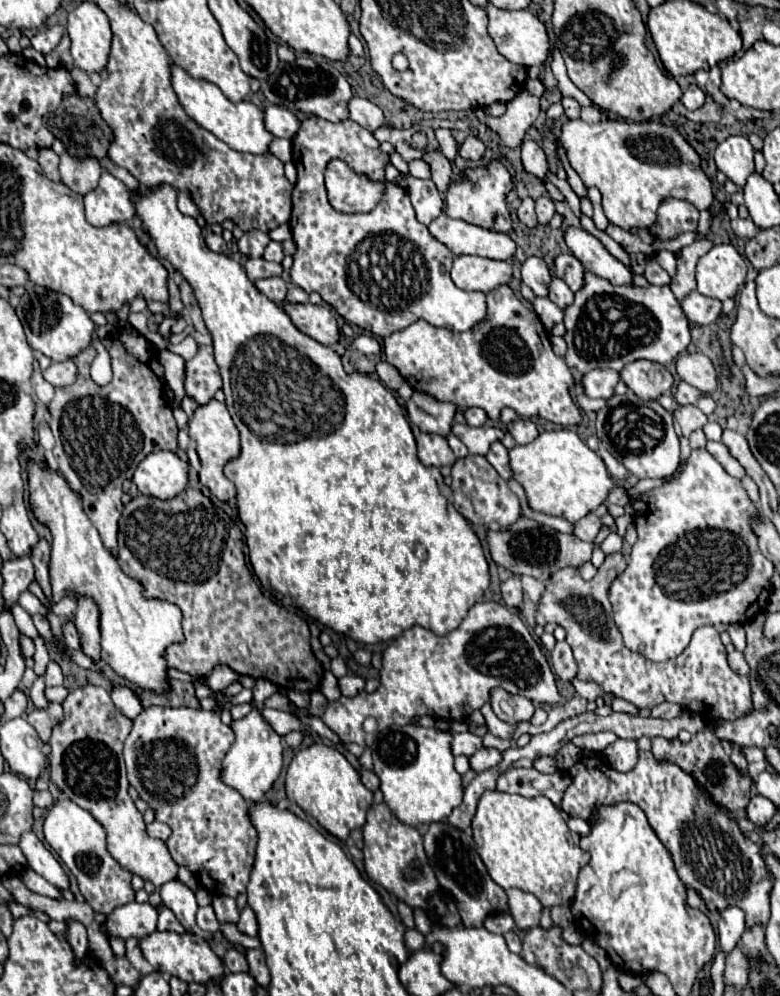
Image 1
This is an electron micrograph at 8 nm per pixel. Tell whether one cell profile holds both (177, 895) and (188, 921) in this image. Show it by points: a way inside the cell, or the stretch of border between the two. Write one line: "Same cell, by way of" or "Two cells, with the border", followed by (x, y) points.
Same cell, by way of (189, 900)

